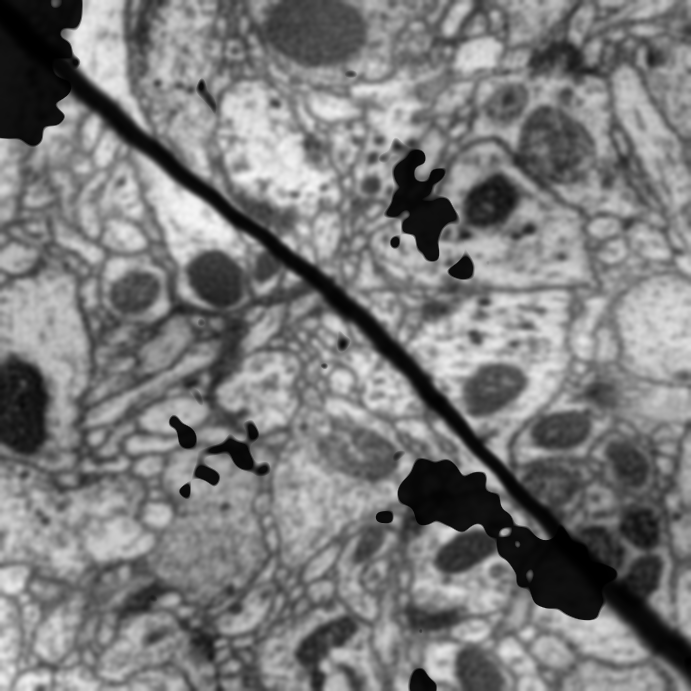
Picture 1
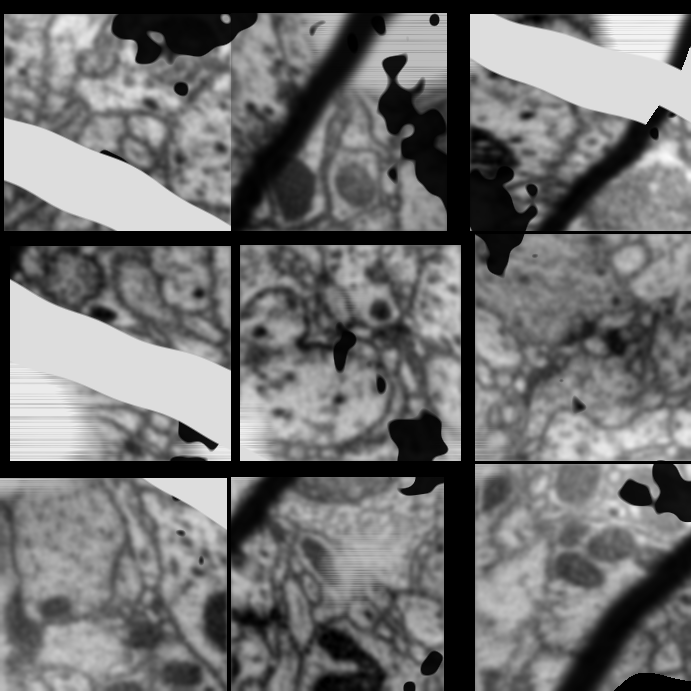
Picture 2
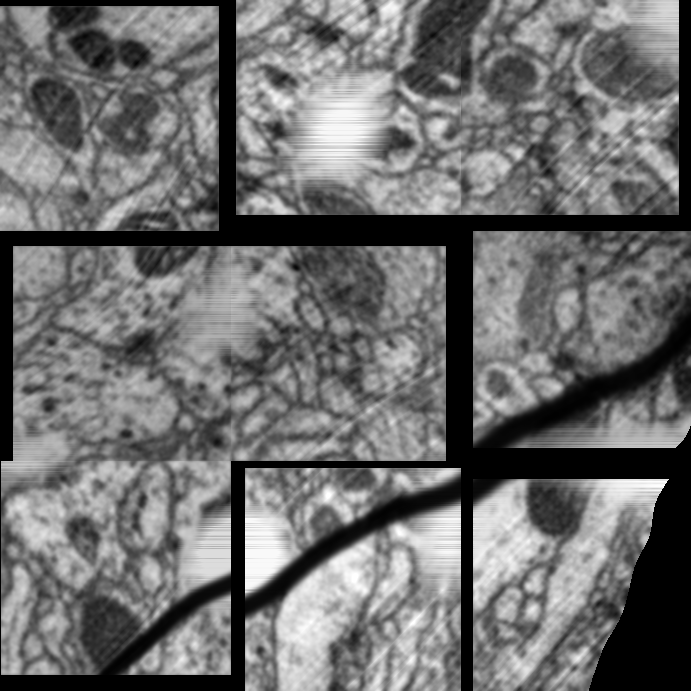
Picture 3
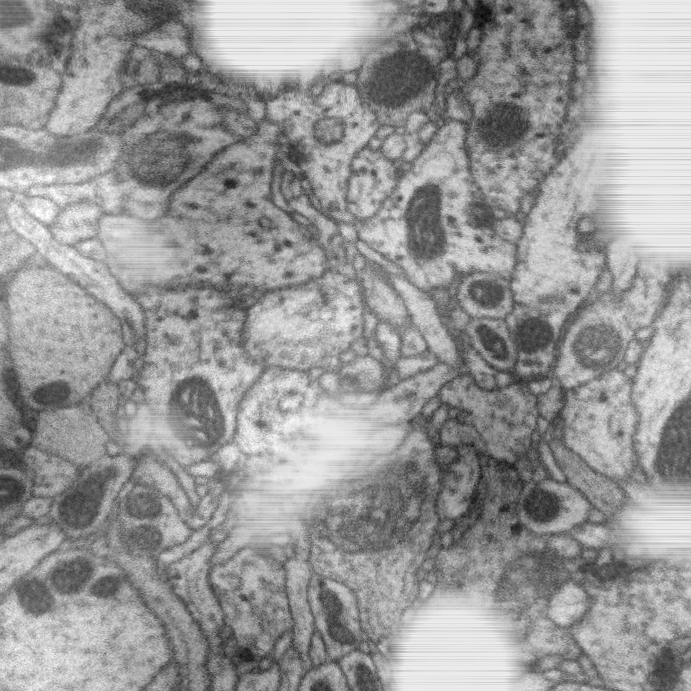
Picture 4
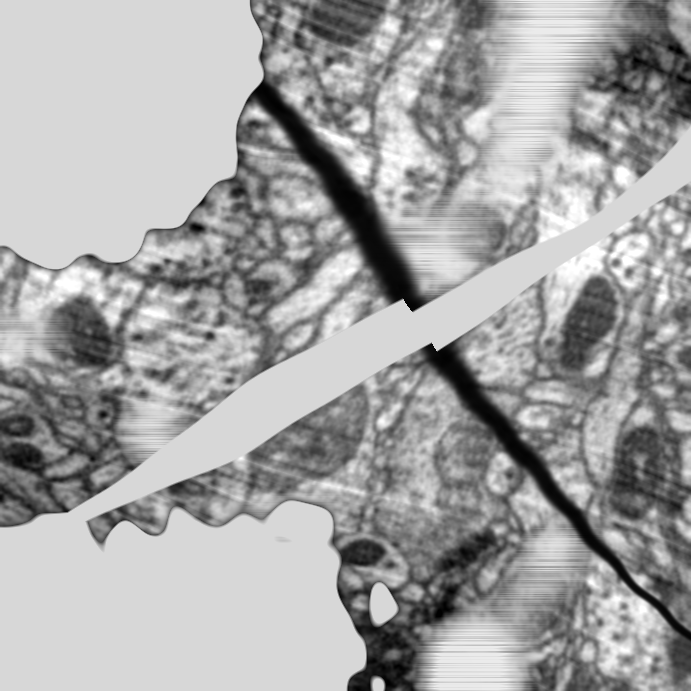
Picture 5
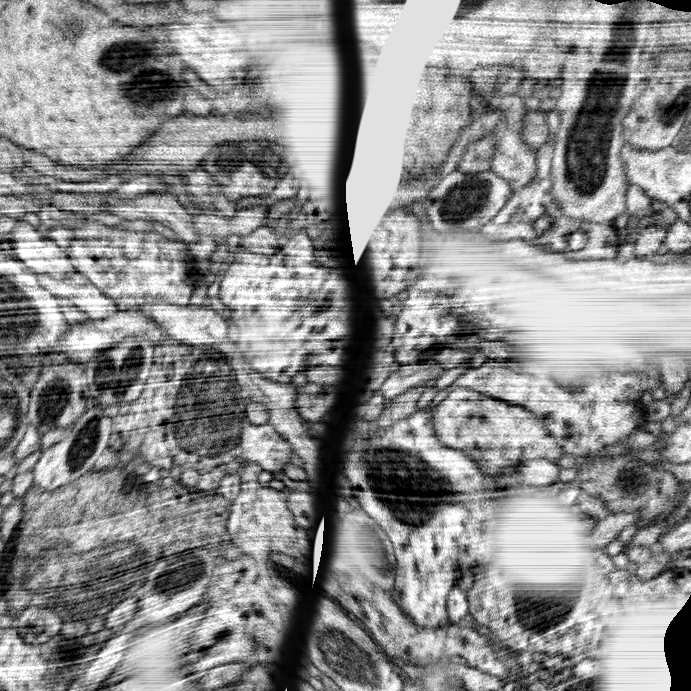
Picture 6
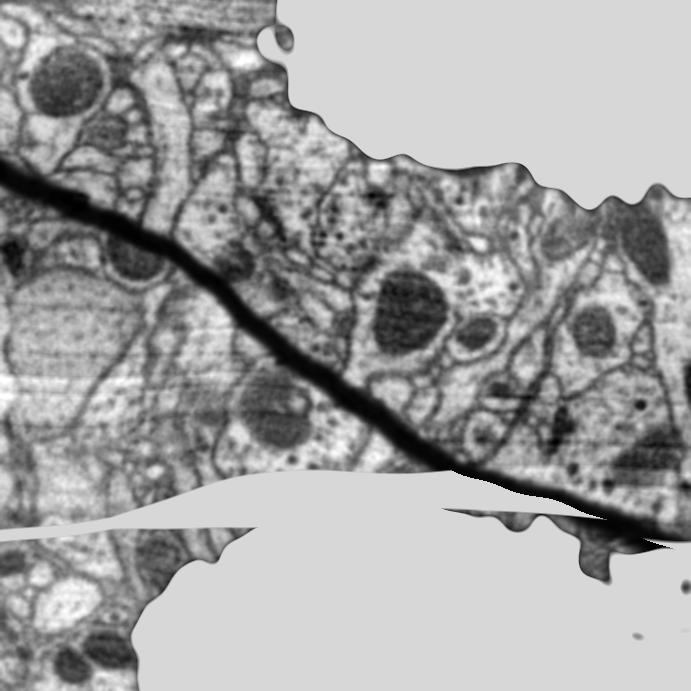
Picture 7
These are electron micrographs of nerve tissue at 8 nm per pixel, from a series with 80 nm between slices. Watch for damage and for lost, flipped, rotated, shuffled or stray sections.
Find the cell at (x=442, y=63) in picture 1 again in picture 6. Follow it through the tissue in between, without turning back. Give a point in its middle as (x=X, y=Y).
(x=603, y=415)

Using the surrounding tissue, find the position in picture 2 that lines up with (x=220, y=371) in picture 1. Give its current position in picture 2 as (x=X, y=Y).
(x=74, y=303)

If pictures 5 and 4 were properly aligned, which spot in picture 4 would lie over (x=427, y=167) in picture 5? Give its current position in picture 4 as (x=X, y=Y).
(x=570, y=279)

